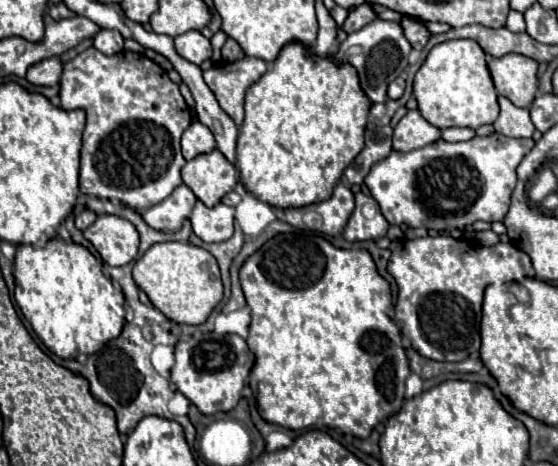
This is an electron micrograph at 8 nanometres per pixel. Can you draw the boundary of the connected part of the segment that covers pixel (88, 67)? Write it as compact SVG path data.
M89 47L83 53L79 53L75 59L65 63L59 85L61 85L61 93L59 93L61 107L67 111L85 109L85 113L87 113L87 125L83 131L83 149L81 149L81 171L79 171L79 189L83 195L91 195L91 197L99 197L99 199L117 199L121 203L127 203L133 209L149 209L149 207L161 203L163 199L167 199L173 193L173 189L183 183L181 167L185 165L185 159L181 155L181 135L191 125L191 111L189 111L183 95L179 93L179 85L173 83L169 79L169 75L155 61L151 61L149 57L145 57L141 53L133 53L133 51L121 51L117 55L103 55L95 47Z

